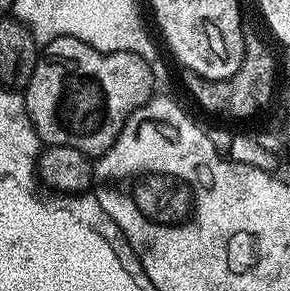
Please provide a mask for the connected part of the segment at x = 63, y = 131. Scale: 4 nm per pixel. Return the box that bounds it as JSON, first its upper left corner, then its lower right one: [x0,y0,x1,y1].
[24,36,154,156]

